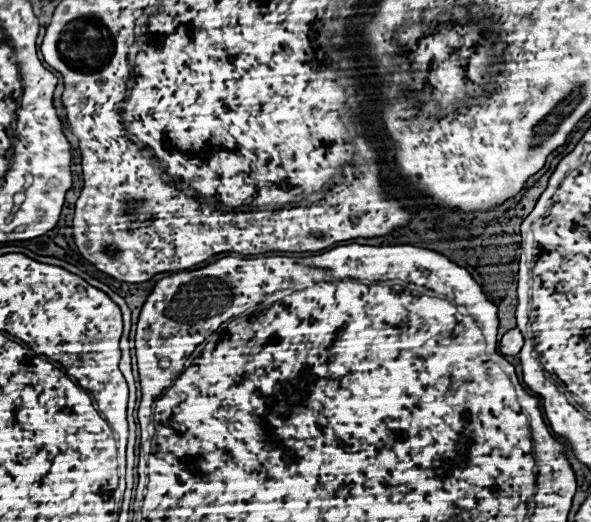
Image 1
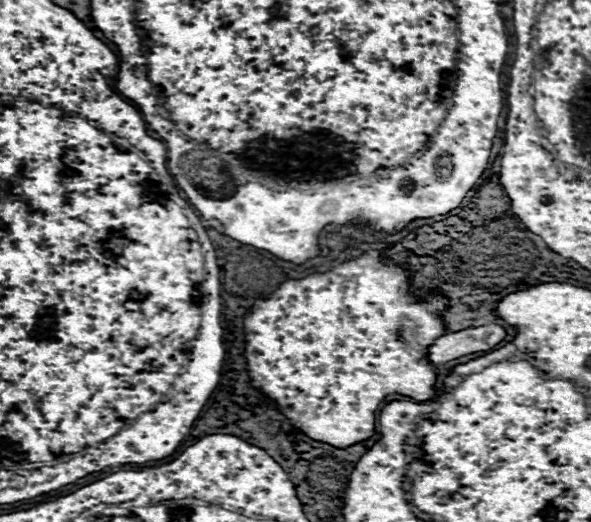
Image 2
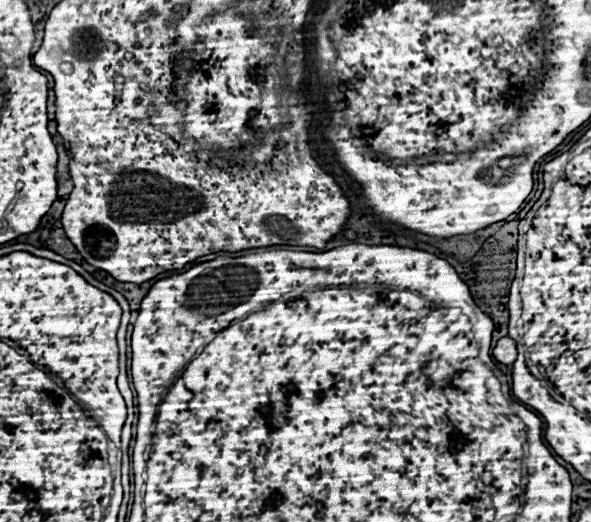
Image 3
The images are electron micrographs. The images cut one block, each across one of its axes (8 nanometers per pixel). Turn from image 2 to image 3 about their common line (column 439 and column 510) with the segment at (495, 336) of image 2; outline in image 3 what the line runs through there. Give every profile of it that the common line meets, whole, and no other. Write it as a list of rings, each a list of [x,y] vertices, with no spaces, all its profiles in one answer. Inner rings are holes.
[[[500,338],[492,350],[492,358],[504,366],[510,366],[516,360],[516,344],[512,338]]]

